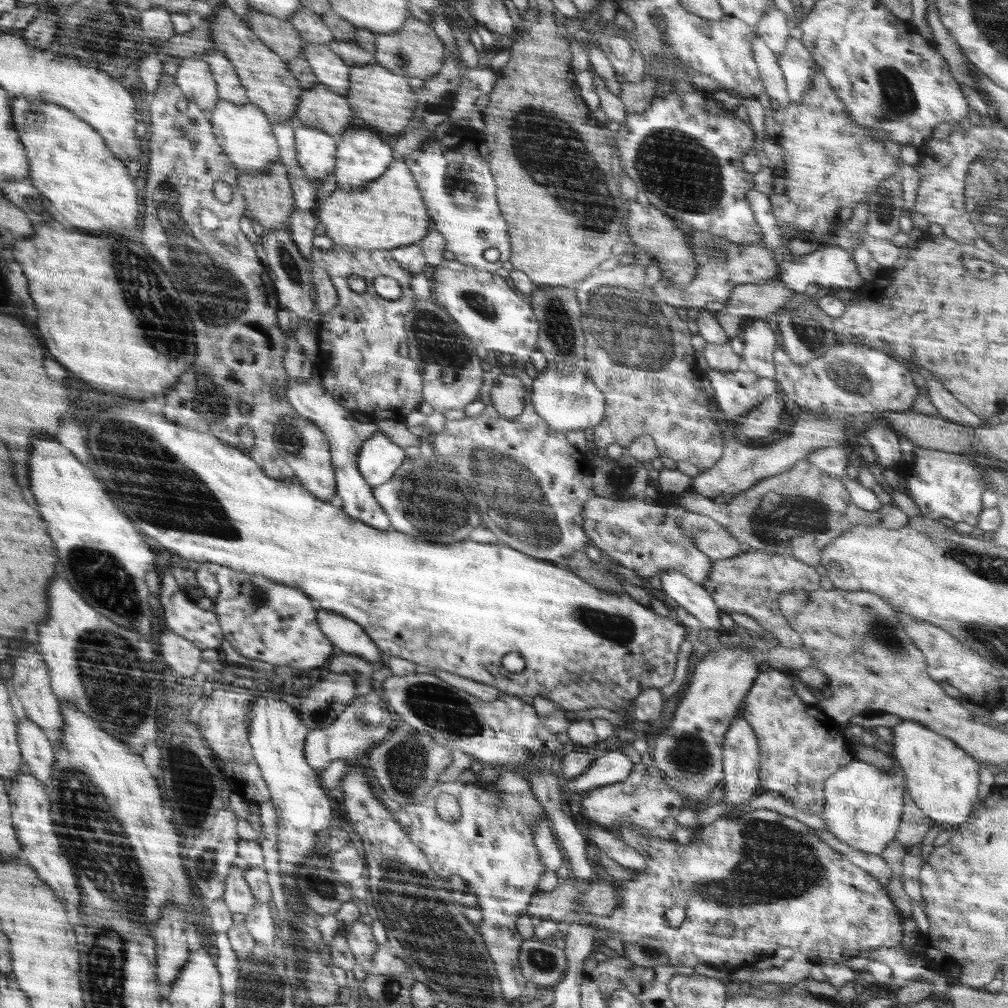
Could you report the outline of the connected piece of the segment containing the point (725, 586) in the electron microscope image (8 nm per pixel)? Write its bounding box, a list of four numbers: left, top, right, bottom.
[701,550,823,648]

